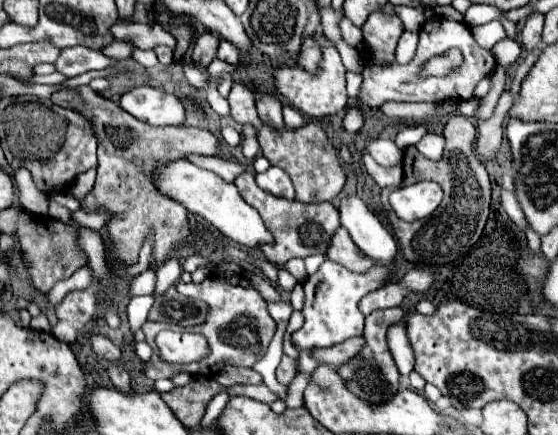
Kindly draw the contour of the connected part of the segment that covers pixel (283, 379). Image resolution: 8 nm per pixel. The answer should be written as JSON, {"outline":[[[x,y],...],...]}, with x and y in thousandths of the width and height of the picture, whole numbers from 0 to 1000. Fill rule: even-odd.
{"outline":[[[509,816],[505,830],[502,830],[502,839],[498,839],[498,848],[495,848],[498,876],[505,885],[520,885],[520,876],[523,876],[527,862],[530,862],[530,839],[527,839],[527,830],[516,816]]]}

